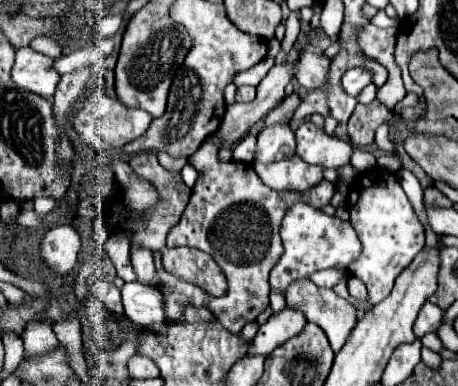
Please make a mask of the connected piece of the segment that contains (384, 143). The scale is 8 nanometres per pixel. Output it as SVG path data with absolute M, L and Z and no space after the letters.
M386 122L376 130L376 144L378 144L380 150L392 152L392 144L390 144L390 140L388 140L388 124L386 124Z

